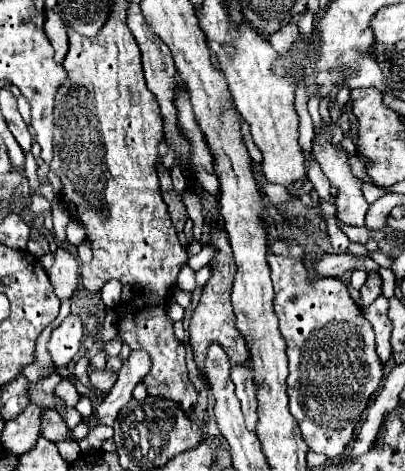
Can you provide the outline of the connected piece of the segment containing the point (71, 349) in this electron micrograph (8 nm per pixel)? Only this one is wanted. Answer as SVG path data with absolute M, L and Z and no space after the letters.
M70 313L60 327L56 327L52 331L52 337L48 341L48 349L52 355L52 361L58 367L66 367L80 351L82 345L82 337L84 337L84 325L80 315Z

